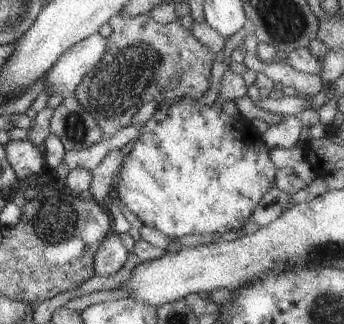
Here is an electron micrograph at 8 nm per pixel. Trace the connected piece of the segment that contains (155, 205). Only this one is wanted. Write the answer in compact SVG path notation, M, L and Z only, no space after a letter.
M183 97L182 99L178 98L170 102L161 103L158 108L156 108L154 116L145 122L138 134L138 138L136 138L129 147L129 153L124 156L115 196L118 196L121 204L124 204L127 210L134 212L134 214L142 220L144 225L150 226L150 228L156 228L157 230L160 230L160 232L168 234L170 238L178 238L185 234L203 233L220 236L232 230L241 232L243 226L252 220L252 212L254 212L256 206L258 206L260 200L262 200L262 196L271 188L274 188L276 184L276 173L278 172L278 168L270 158L269 148L263 141L261 133L259 133L256 130L256 127L250 123L250 120L247 120L242 115L230 116L226 114L222 110L220 102L202 105L198 102L194 102L194 100L189 97Z

